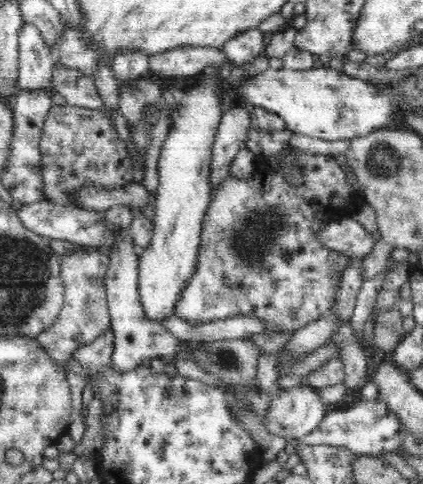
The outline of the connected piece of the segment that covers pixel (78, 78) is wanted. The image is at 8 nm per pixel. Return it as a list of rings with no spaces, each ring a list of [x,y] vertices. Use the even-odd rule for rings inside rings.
[[[55,65],[52,72],[52,87],[65,97],[69,105],[94,110],[102,109],[102,101],[94,79],[81,71]]]

